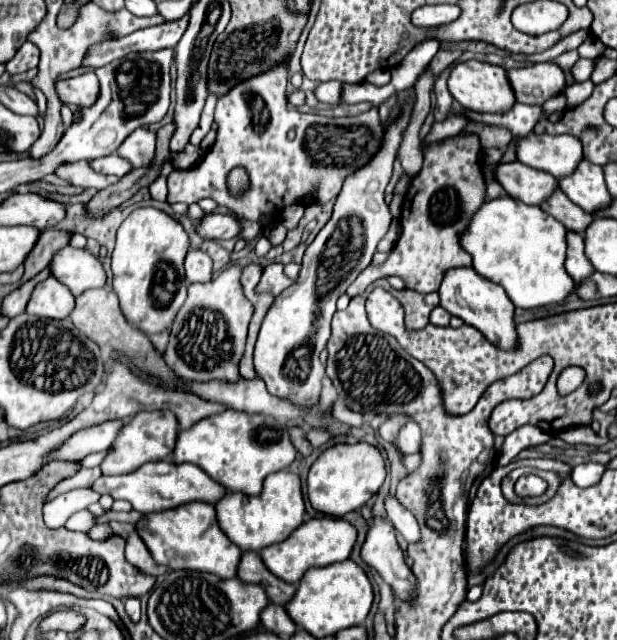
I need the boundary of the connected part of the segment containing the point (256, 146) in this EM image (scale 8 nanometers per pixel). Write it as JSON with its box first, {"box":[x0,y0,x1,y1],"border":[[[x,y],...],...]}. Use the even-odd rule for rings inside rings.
{"box":[169,56,385,226],"border":[[[285,56],[281,62],[273,64],[273,68],[235,84],[235,88],[217,100],[217,140],[197,166],[173,170],[169,174],[169,204],[193,204],[201,198],[213,198],[219,206],[229,208],[237,218],[265,226],[279,220],[287,206],[307,198],[315,204],[335,200],[345,176],[357,172],[361,164],[369,164],[369,156],[381,148],[385,136],[385,126],[379,120],[377,108],[353,118],[325,118],[319,114],[289,110],[285,96],[289,58],[291,56]],[[235,166],[255,172],[251,174],[251,190],[239,200],[231,198],[225,186],[227,172]]]}

